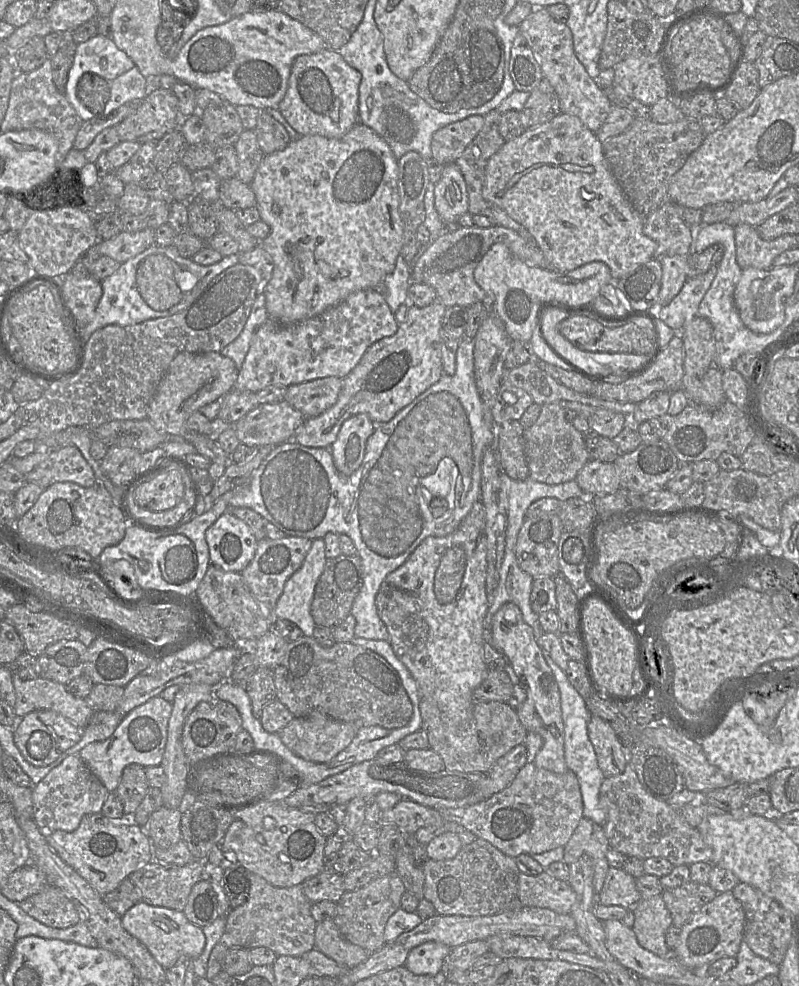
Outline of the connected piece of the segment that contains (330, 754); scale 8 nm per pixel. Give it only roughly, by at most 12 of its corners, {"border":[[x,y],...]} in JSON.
{"border":[[322,711],[294,717],[277,734],[306,761],[330,761],[358,728]]}

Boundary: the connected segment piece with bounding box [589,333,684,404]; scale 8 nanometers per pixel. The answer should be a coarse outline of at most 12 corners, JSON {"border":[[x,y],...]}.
{"border":[[676,333],[623,382],[594,383],[591,395],[639,404],[681,390],[683,341]]}

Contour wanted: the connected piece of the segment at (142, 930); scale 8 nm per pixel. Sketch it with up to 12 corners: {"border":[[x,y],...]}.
{"border":[[139,902],[124,929],[165,970],[196,960],[202,928],[183,911]]}

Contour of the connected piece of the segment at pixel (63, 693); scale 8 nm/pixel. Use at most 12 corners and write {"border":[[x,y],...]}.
{"border":[[13,675],[14,714],[50,710],[83,729],[95,712],[49,679]]}

